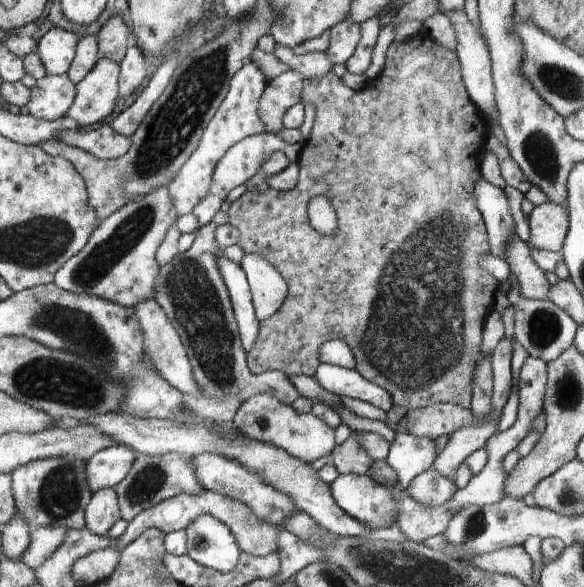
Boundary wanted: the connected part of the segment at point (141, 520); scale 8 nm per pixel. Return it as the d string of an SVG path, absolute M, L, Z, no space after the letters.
M205 489L200 495L191 496L188 494L180 494L179 496L167 499L150 509L144 510L142 513L139 513L131 522L129 522L129 526L126 528L125 533L118 538L114 550L119 552L125 550L127 545L130 545L135 539L138 539L148 528L158 528L165 534L185 530L202 514L211 515L216 519L219 519L224 525L227 525L227 528L235 537L238 547L245 554L263 558L264 556L278 551L276 540L282 527L277 528L272 524L267 524L265 521L259 520L252 513L252 510L249 510L249 507L242 502Z

